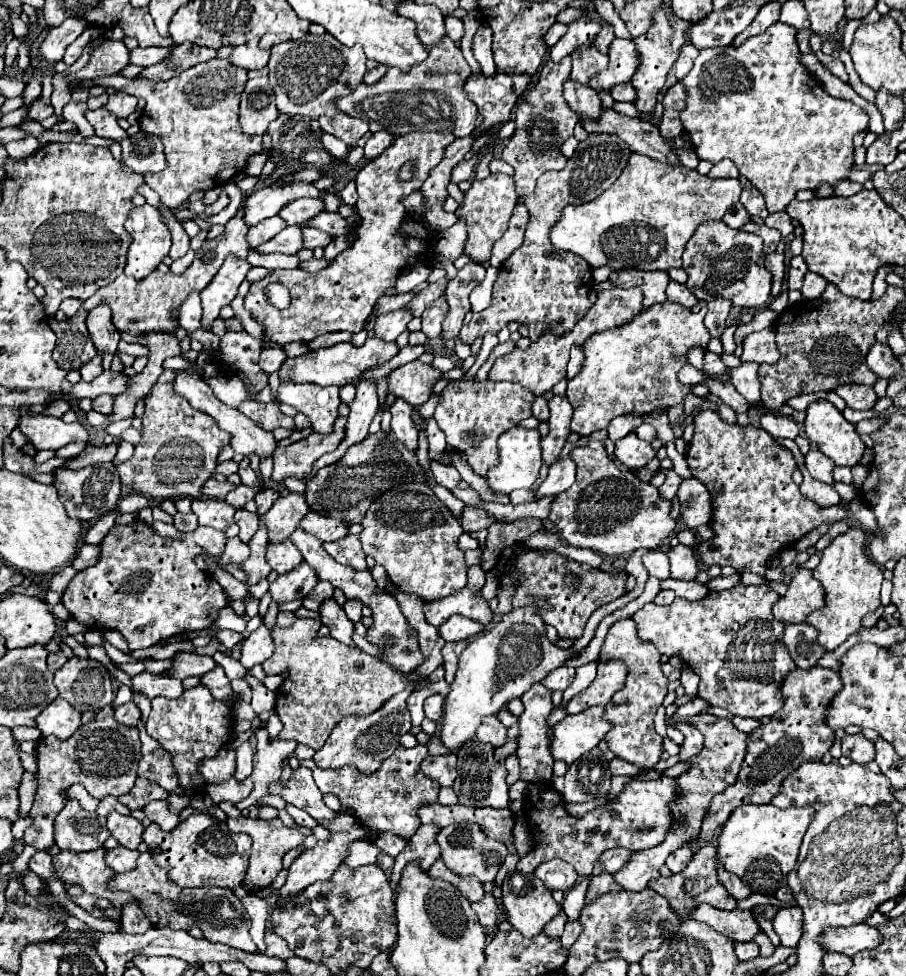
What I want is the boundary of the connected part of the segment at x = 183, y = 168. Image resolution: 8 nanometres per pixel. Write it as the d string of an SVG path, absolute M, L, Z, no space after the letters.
M212 59L212 61L190 67L188 71L180 73L178 77L172 77L170 81L154 83L154 81L140 79L140 77L126 78L115 74L80 81L72 91L90 89L94 85L100 85L105 89L112 87L117 91L121 90L134 97L146 99L146 107L140 117L140 129L150 135L156 135L164 143L164 153L166 153L166 161L168 161L168 169L164 169L164 173L146 175L146 185L160 195L160 201L168 209L176 211L188 203L188 197L194 191L208 191L212 187L218 187L218 185L230 181L236 173L240 173L244 169L248 155L262 151L262 137L248 137L248 135L240 133L240 125L238 125L238 103L240 103L240 93L242 93L246 81L248 79L246 79L244 69L236 69L228 59Z

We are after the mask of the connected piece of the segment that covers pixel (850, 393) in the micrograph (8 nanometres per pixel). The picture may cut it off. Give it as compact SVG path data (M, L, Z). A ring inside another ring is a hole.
M840 385L834 389L834 393L840 395L850 409L856 409L856 411L872 409L878 399L874 389L868 385Z

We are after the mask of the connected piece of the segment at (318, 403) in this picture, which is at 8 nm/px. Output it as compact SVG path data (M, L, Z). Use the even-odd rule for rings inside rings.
M288 383L278 387L278 401L292 405L312 421L316 433L330 433L338 417L338 387L320 387L312 383Z

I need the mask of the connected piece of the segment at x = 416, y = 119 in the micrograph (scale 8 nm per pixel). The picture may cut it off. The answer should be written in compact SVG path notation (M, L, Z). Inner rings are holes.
M452 39L440 41L440 45L430 47L430 55L420 65L414 65L408 73L390 67L382 81L374 85L362 83L348 97L338 99L338 107L358 119L370 123L370 131L388 131L394 135L408 131L442 131L452 129L456 137L468 137L476 129L476 105L464 91L466 79L472 75L460 47ZM434 91L434 93L422 93Z

